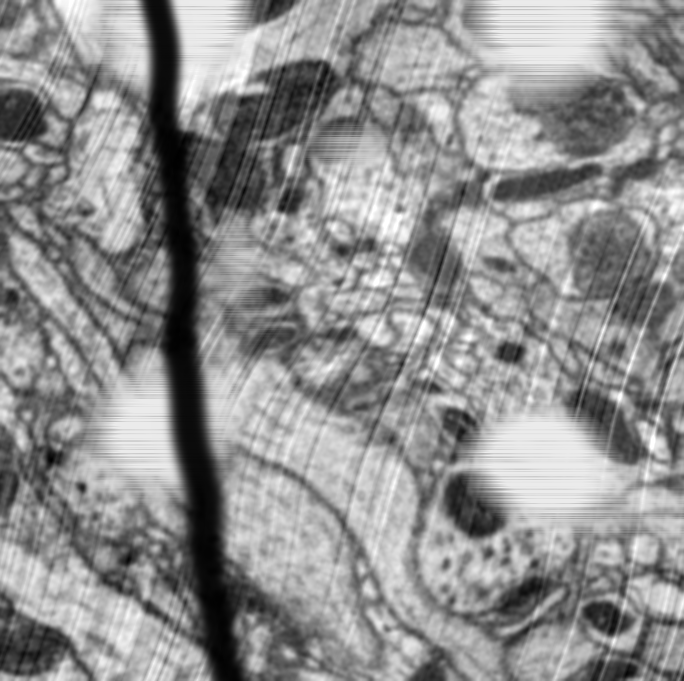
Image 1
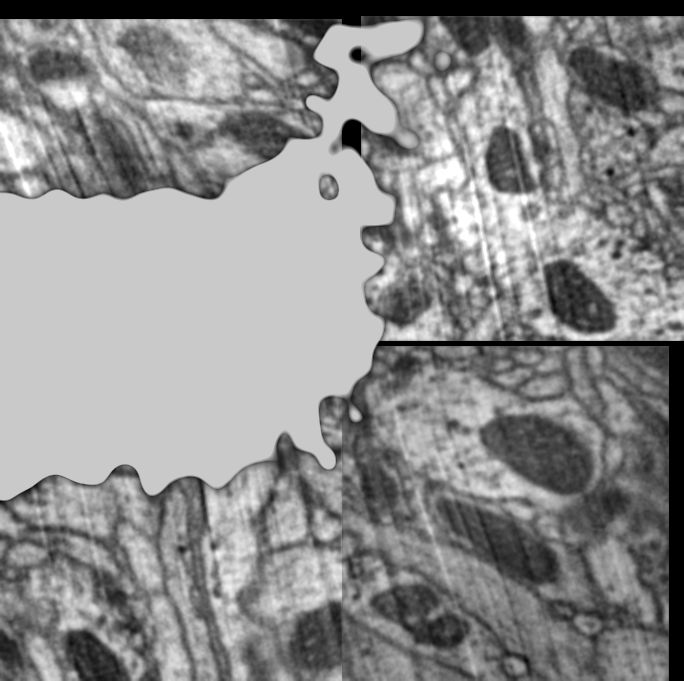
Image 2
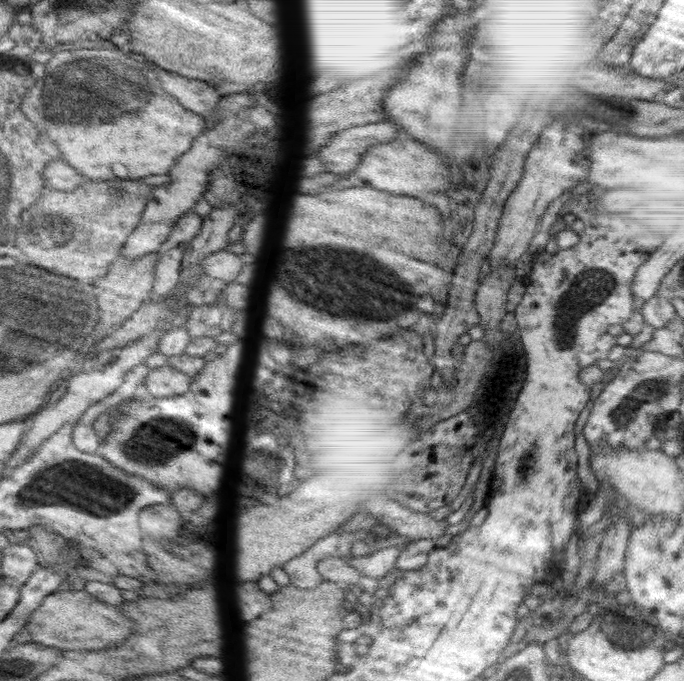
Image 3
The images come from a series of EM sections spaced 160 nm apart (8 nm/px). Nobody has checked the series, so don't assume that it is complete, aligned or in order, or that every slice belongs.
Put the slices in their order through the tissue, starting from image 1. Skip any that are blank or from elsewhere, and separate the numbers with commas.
1, 3, 2

